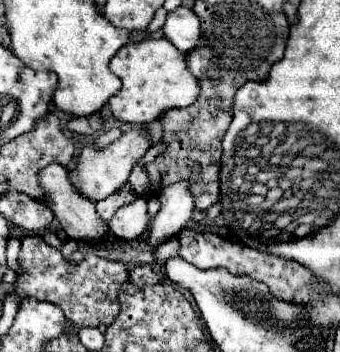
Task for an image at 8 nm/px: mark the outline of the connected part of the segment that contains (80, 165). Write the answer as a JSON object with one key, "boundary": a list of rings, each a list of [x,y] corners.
{"boundary":[[[137,125],[131,127],[127,133],[121,135],[121,139],[113,141],[107,147],[97,147],[93,141],[89,141],[83,145],[83,149],[77,157],[77,165],[73,169],[69,169],[69,181],[83,197],[87,197],[91,201],[101,201],[107,195],[115,193],[129,179],[133,165],[137,163],[137,159],[141,159],[145,155],[145,151],[149,147],[151,147],[149,135]]]}

